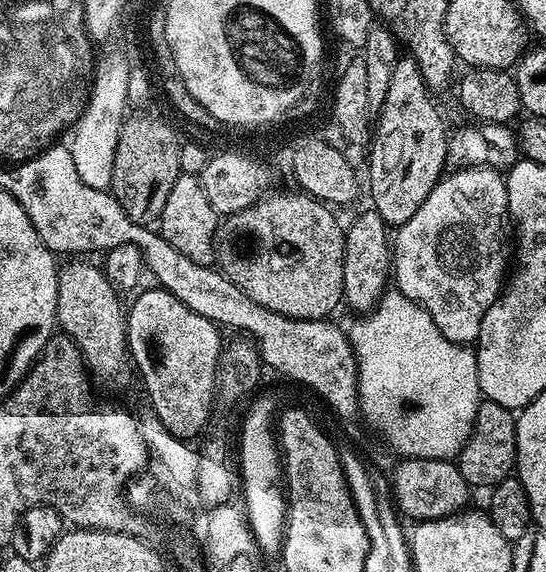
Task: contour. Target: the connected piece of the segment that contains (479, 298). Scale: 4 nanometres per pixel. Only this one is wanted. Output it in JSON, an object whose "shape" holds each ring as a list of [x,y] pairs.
{"shape":[[[489,165],[463,167],[449,173],[453,175],[446,174],[437,182],[435,189],[431,189],[427,201],[423,201],[423,205],[419,205],[419,209],[415,209],[415,217],[411,217],[411,221],[407,221],[403,226],[396,228],[391,239],[391,275],[395,280],[396,290],[402,291],[407,298],[419,304],[431,317],[431,321],[435,321],[435,325],[443,333],[443,337],[447,337],[458,345],[472,344],[479,337],[479,325],[483,325],[483,317],[487,313],[487,309],[491,309],[491,305],[501,294],[503,284],[507,279],[507,267],[505,271],[505,223],[507,227],[509,191],[505,188],[505,179],[502,172],[500,175],[499,172],[492,171],[491,168],[492,166]]]}

